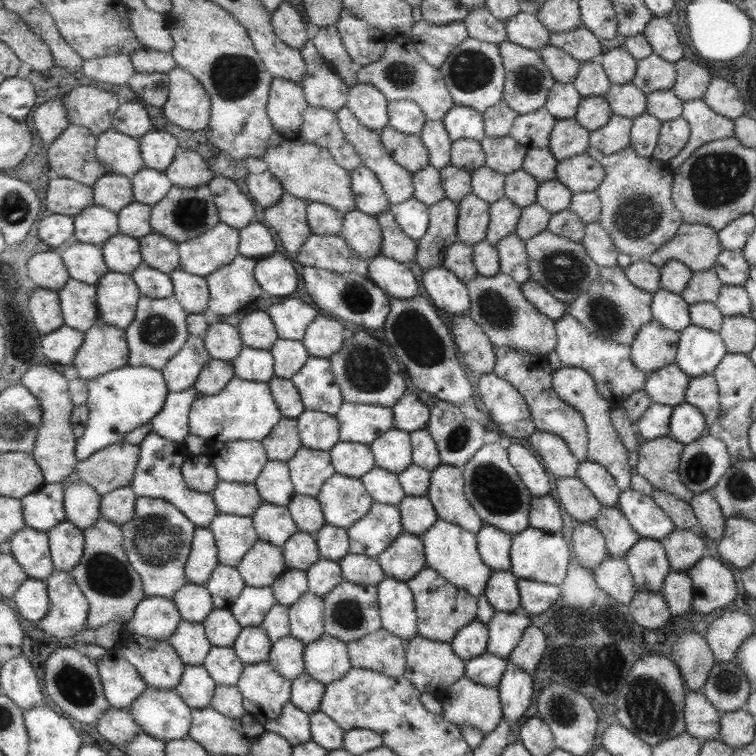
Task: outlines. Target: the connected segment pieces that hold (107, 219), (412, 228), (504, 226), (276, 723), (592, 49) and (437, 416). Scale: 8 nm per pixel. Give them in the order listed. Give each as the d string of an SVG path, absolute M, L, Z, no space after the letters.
M91 205L74 216L77 242L104 244L120 233L120 215L101 205Z
M413 197L407 202L392 205L391 212L406 233L416 241L423 238L430 225L430 206Z
M509 197L502 198L491 204L491 220L486 240L493 245L516 232L522 207L515 204Z
M291 701L284 706L278 719L269 719L264 727L269 732L284 736L294 747L312 740L311 715L297 708Z
M581 26L571 32L552 33L552 45L566 50L573 58L582 62L600 61L601 40L591 30Z
M438 402L433 406L433 416L428 423L428 432L432 434L440 449L442 464L451 464L456 467L464 467L485 446L483 434L485 428L477 424L475 420L467 418L459 406L449 402Z

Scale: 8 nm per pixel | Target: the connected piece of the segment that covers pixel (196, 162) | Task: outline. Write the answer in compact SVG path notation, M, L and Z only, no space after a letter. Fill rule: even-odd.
M183 150L183 152L179 152L176 160L173 160L173 164L171 164L171 167L167 169L165 173L175 186L183 188L204 187L212 182L213 177L217 176L211 159L205 159L203 158L203 154L193 152L193 150Z

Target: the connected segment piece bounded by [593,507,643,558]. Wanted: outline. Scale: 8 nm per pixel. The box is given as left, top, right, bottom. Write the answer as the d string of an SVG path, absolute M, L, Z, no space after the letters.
M603 507L600 517L593 524L604 533L609 555L613 557L626 558L628 552L643 538L619 507Z

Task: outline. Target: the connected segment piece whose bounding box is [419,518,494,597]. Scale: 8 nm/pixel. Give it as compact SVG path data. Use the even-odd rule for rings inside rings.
M440 518L419 537L424 541L427 566L437 569L437 572L440 572L448 581L472 593L473 596L480 597L486 594L486 588L494 570L482 559L477 533Z

